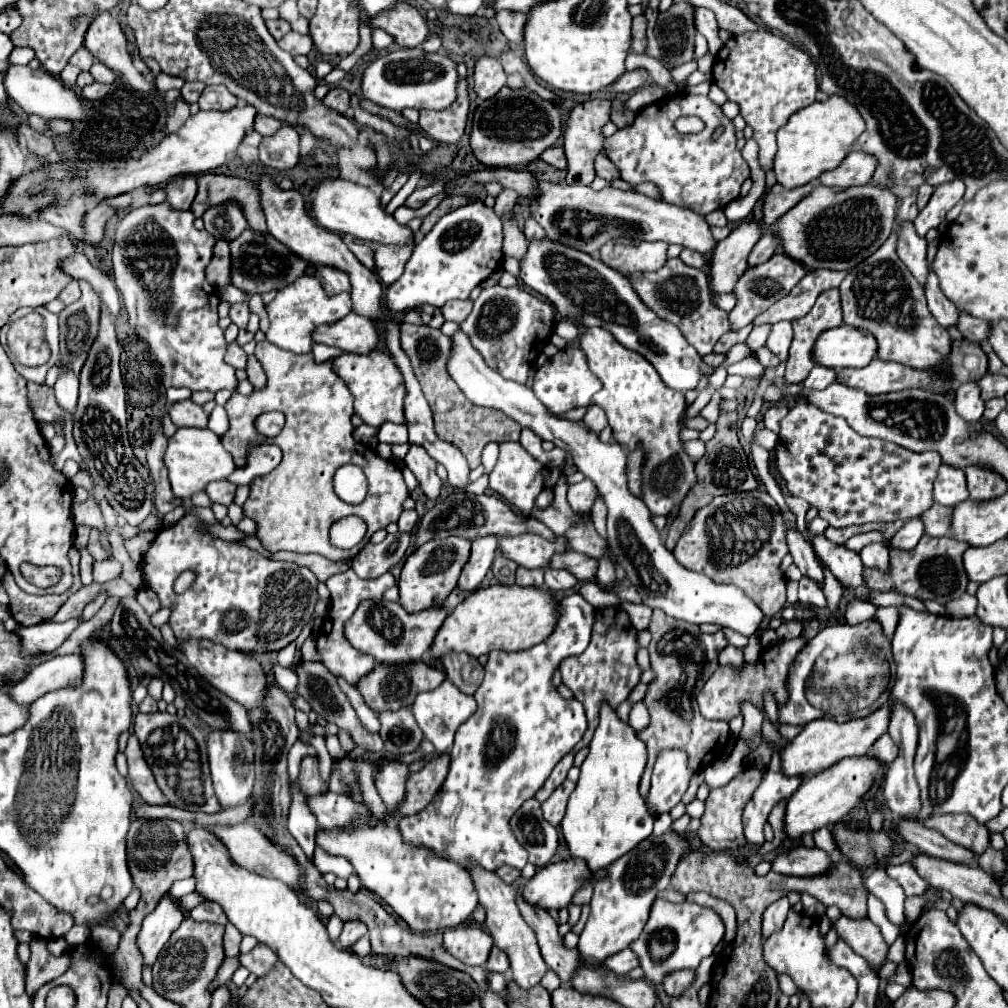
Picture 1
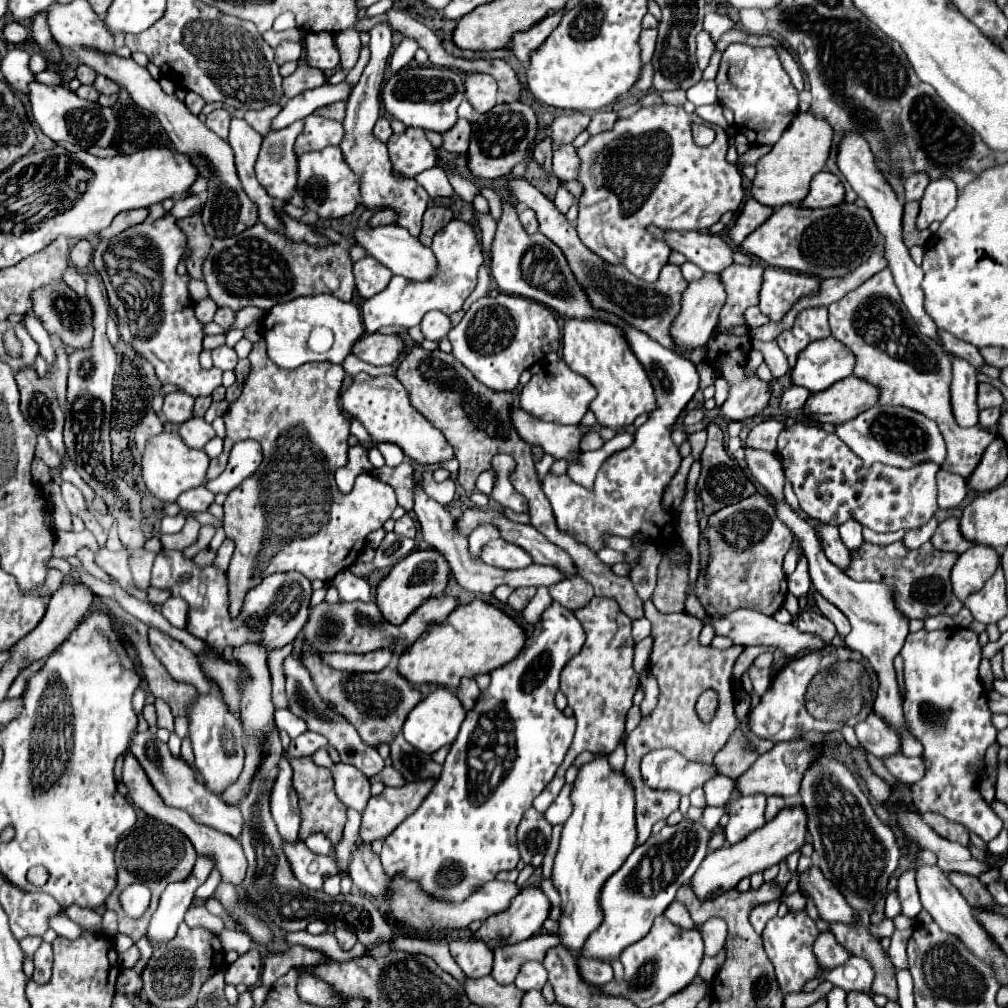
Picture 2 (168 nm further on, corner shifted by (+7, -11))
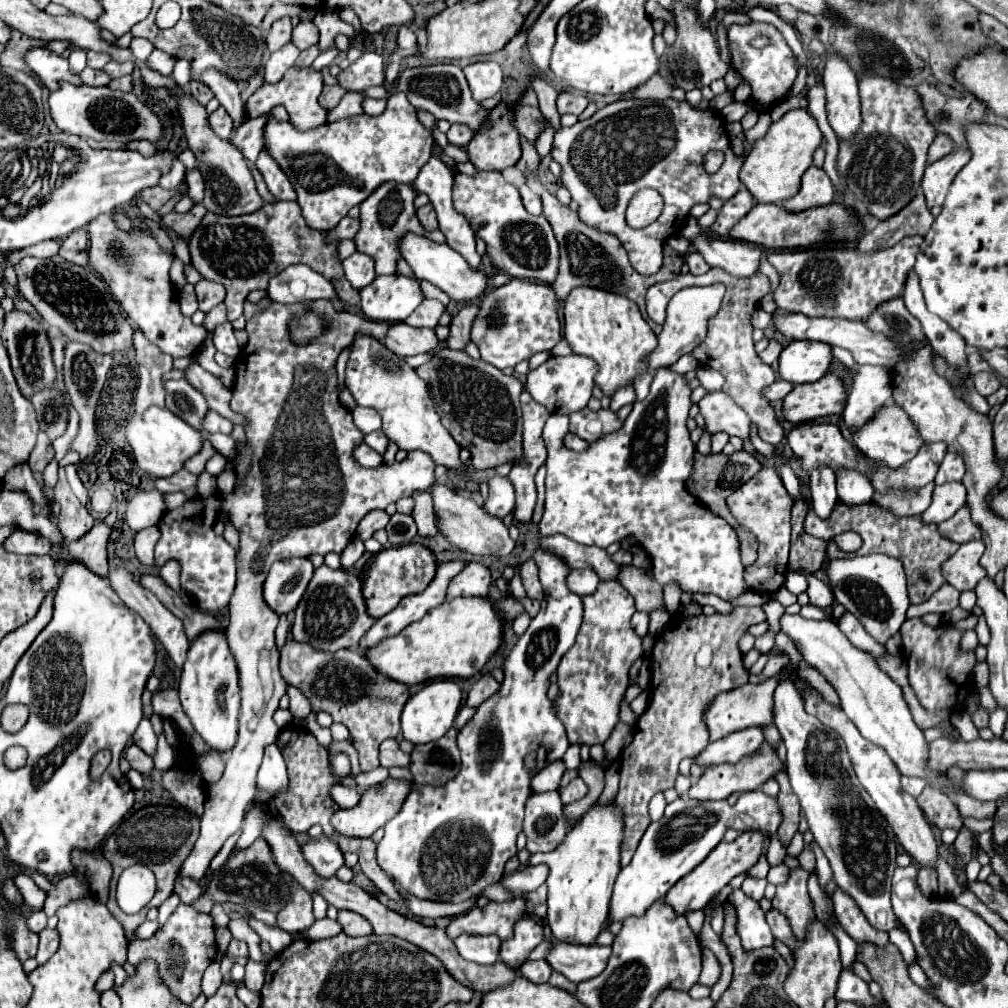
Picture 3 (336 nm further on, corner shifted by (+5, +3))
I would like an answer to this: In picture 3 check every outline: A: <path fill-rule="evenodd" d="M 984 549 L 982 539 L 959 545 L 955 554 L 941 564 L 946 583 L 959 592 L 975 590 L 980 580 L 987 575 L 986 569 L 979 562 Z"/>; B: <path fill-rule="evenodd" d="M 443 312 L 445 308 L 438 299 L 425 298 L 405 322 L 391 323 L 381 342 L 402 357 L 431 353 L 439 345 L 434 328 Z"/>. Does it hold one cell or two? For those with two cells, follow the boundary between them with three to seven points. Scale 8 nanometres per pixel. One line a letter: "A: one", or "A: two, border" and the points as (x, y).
A: one
B: two, border (404, 322), (413, 327), (430, 327), (433, 329)

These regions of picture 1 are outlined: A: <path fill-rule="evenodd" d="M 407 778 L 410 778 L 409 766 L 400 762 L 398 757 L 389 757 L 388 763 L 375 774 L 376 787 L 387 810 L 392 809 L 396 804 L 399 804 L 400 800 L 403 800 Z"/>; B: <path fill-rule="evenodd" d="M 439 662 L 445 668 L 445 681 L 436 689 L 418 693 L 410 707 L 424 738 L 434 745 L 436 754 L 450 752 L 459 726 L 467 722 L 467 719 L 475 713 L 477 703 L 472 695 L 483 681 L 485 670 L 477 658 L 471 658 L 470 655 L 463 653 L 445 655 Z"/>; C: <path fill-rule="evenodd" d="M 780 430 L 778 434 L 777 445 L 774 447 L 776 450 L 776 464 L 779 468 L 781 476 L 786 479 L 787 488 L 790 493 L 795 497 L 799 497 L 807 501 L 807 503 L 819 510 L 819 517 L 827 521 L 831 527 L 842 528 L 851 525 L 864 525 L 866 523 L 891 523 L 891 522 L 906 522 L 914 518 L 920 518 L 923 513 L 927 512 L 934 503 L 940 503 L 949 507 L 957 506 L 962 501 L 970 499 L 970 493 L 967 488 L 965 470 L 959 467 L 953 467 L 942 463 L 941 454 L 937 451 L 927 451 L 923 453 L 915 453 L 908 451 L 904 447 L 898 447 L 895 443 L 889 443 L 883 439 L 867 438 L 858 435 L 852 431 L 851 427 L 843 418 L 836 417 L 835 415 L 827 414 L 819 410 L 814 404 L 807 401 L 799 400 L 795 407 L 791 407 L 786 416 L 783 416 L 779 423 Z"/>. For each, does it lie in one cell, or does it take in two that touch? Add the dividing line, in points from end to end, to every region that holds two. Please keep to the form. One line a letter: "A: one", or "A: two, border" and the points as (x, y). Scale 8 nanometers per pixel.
A: one
B: two, border (445, 678), (448, 678), (461, 690), (471, 695)
C: two, border (942, 463), (938, 467), (933, 482), (932, 494), (936, 502)

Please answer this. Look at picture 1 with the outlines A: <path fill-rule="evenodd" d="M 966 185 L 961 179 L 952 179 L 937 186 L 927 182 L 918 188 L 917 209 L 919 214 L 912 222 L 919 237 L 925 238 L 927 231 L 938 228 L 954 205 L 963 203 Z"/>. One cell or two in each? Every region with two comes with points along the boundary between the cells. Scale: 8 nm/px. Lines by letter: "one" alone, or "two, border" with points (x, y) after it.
A: two, border (934, 186), (926, 205), (919, 210)

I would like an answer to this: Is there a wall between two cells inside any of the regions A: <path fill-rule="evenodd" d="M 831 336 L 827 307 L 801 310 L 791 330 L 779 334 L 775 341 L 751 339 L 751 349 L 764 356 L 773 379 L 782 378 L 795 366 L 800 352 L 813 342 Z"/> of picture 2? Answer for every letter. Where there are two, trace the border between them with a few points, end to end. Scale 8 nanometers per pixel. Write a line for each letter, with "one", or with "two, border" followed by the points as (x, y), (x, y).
A: two, border (774, 341), (781, 349), (790, 367)

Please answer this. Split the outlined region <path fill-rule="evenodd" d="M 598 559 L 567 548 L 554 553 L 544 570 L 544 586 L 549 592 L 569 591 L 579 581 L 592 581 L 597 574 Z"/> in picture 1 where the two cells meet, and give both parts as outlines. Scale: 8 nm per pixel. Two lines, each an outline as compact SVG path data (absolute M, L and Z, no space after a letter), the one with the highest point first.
M567 548L565 551L554 553L548 560L546 570L564 569L579 579L579 581L592 581L597 574L598 559L584 555L581 552Z
M564 569L544 570L544 586L549 592L569 591L577 587L579 579Z

